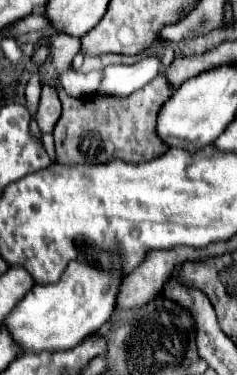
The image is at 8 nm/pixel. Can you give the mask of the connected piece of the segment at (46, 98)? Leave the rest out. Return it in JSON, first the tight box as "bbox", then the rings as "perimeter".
{"bbox":[35,85,61,133],"perimeter":[[[43,85],[39,109],[37,109],[37,115],[35,115],[41,133],[51,133],[53,125],[59,117],[61,117],[61,101],[59,101],[55,89],[51,89],[49,85]]]}

